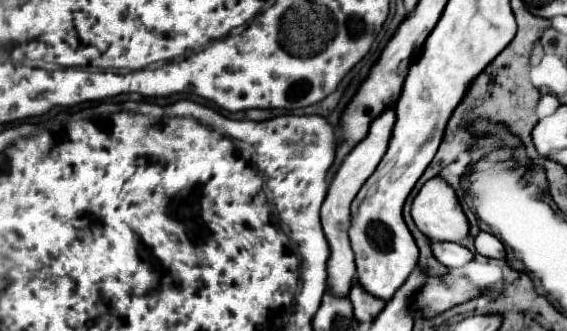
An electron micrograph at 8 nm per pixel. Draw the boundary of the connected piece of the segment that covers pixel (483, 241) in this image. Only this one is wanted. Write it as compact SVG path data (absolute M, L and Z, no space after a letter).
M479 232L475 236L475 250L485 258L505 258L505 246L493 234Z

